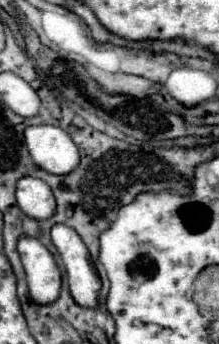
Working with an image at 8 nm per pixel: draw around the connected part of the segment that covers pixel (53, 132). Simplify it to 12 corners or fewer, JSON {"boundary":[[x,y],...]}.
{"boundary":[[49,124],[25,128],[33,162],[49,174],[79,164],[71,136]]}

